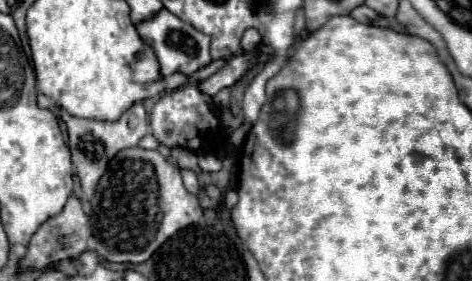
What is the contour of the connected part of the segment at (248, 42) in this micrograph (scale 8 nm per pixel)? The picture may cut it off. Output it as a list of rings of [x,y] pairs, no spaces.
[[[249,29],[249,31],[245,31],[243,37],[241,37],[241,47],[243,47],[245,51],[249,51],[249,49],[253,49],[259,41],[261,41],[259,31],[257,31],[257,29]]]

